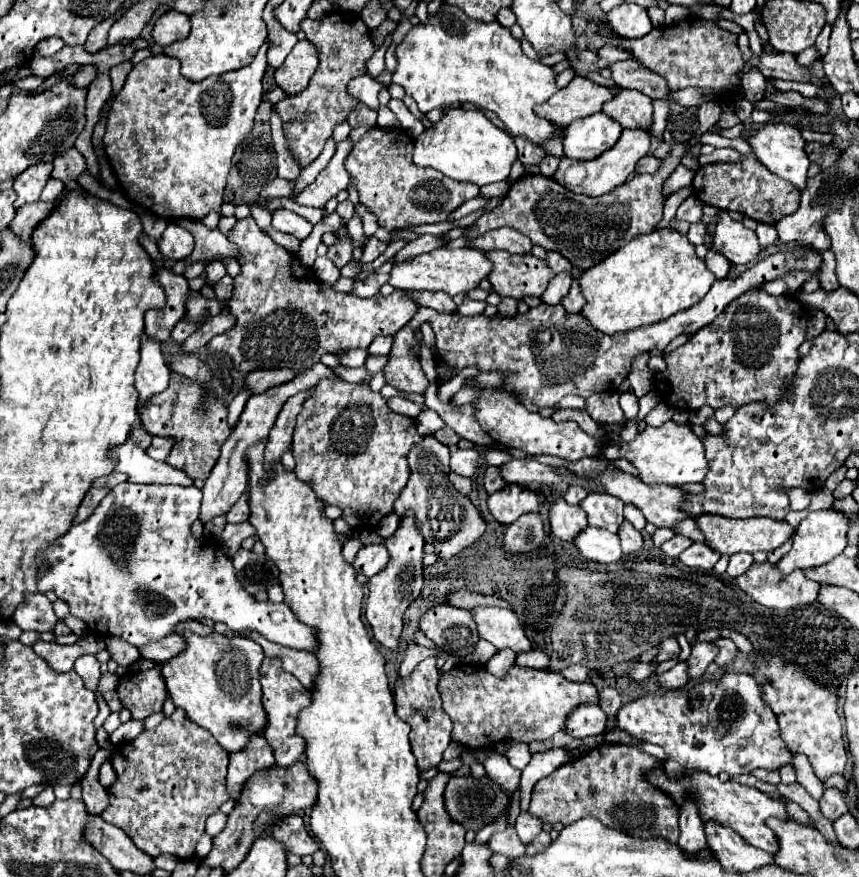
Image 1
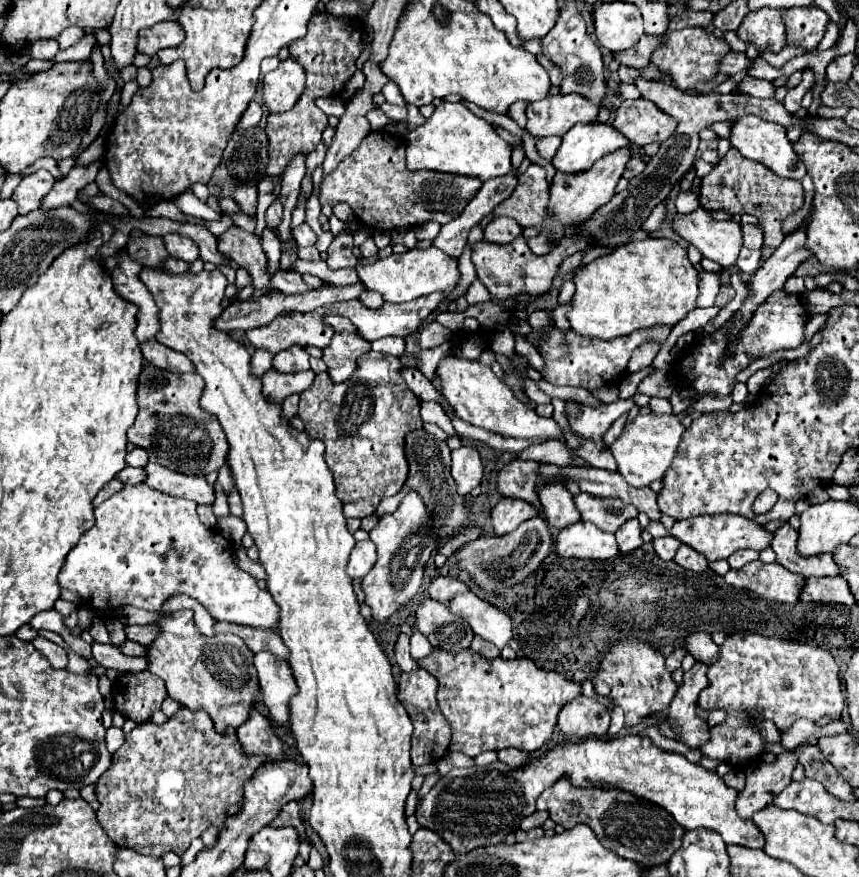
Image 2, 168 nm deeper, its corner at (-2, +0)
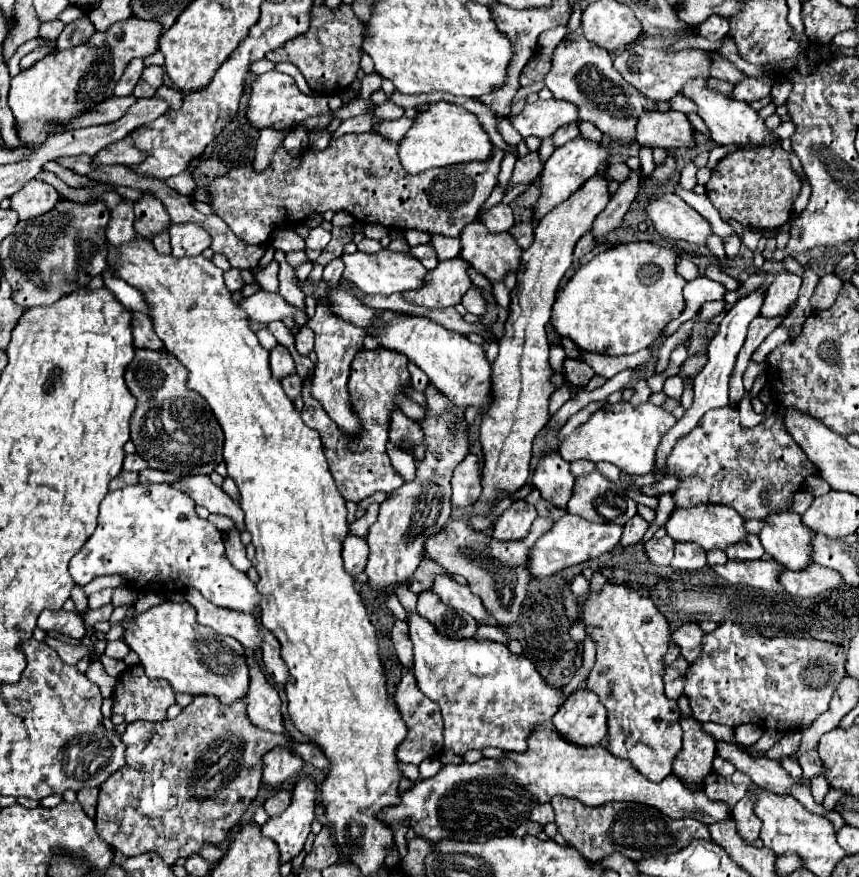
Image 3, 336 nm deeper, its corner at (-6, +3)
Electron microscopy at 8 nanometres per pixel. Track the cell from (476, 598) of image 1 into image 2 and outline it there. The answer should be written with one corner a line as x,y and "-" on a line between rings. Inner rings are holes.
437,577
437,579
431,581
431,585
429,585
429,589
427,589
427,595
429,595
431,599
435,599
435,601
447,605
447,601
449,601
453,595
461,593
461,591
469,591
469,587
467,587
465,583
453,579
453,577

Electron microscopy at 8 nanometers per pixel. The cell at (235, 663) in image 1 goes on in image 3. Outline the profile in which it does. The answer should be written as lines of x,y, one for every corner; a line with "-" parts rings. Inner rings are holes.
163,602
135,620
125,618
123,640
141,658
145,674
149,678
165,678
171,682
173,692
191,696
209,694
217,696
221,704
233,704
243,700
249,690
249,664
247,650
231,636
215,634
211,628
197,624
197,612
191,604

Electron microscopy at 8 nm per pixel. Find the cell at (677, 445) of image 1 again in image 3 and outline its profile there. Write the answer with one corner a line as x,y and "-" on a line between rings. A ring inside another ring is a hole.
617,402
609,406
607,410
597,410
589,416
585,424
573,430
563,444
559,446
559,454
567,460
591,460
591,462
611,462
619,470
625,470
633,476
645,476
657,470
657,446
661,444
661,438
669,428
677,424
677,418
669,412
665,412
661,406
653,406
649,402
633,408
629,402

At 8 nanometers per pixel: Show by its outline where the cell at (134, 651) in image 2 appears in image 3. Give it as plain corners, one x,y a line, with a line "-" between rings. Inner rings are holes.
123,640
107,642
107,646
105,646
105,654
111,658
125,658
129,652
131,652
131,648

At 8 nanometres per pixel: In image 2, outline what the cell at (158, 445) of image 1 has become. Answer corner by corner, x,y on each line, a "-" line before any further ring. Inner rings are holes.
139,447
133,449
131,453
127,453
127,465
131,465
131,467
145,467
147,465
147,453
141,451

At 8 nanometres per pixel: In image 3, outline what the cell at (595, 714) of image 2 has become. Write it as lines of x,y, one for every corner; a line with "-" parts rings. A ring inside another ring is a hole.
585,688
569,694
551,722
563,738
575,744
593,746
607,736
607,710
599,698

